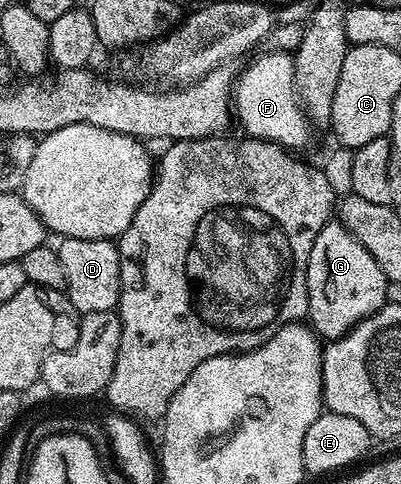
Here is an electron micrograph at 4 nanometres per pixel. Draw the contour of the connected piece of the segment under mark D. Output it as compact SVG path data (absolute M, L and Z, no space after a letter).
M62 237L56 251L63 263L63 271L67 274L64 292L68 304L70 301L78 309L78 314L116 310L121 294L121 260L116 240Z

